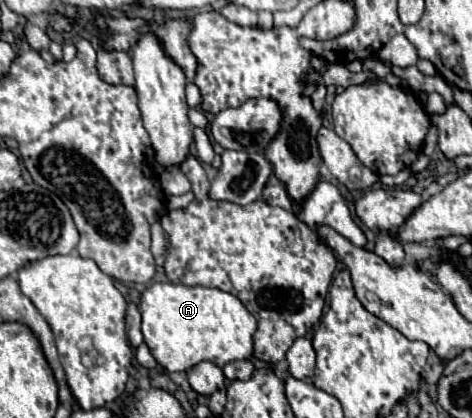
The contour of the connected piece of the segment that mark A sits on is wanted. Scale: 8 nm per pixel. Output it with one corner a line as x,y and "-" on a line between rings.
153,283
141,295
139,309
143,315
143,337
155,361
169,373
187,371
201,361
223,367
231,361
253,355
255,317
231,293
209,287
185,287
173,283

